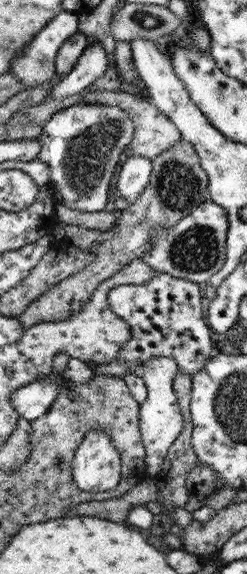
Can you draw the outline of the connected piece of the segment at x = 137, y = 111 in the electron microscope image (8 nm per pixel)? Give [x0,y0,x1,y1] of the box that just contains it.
[80,91,183,161]

